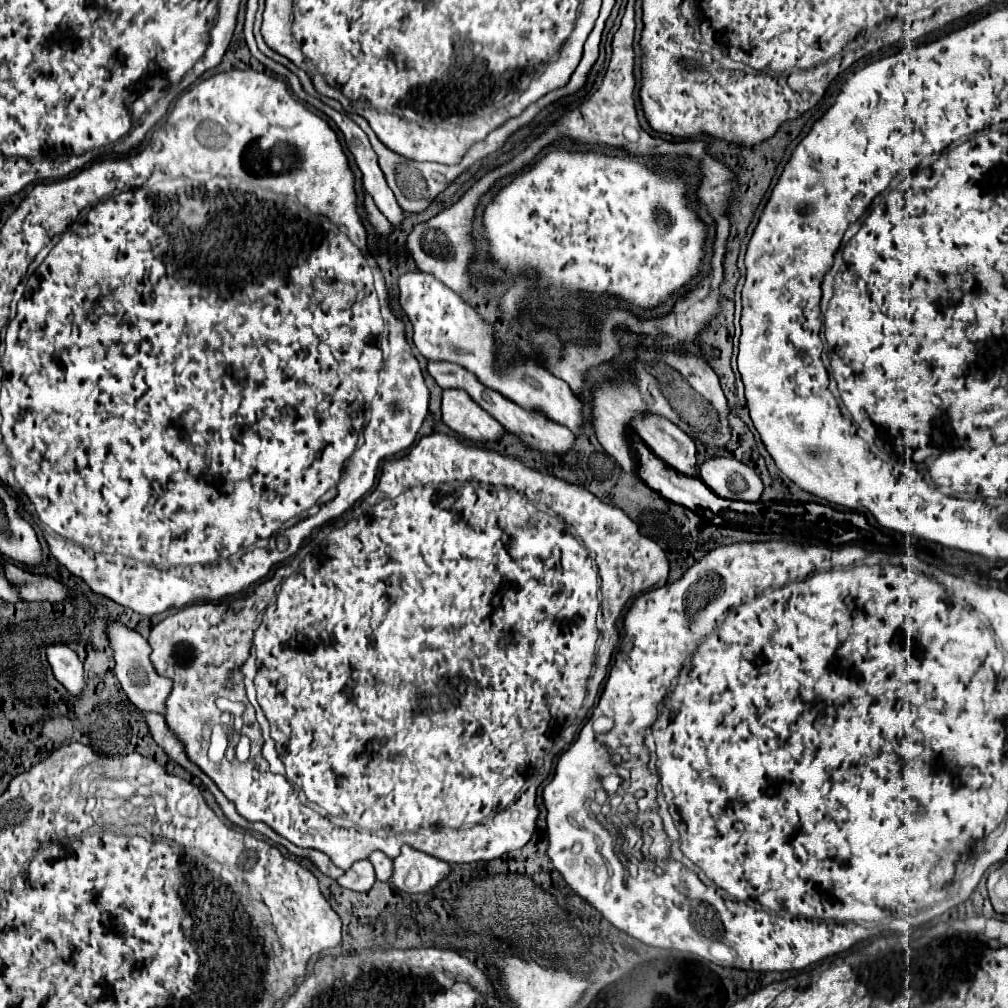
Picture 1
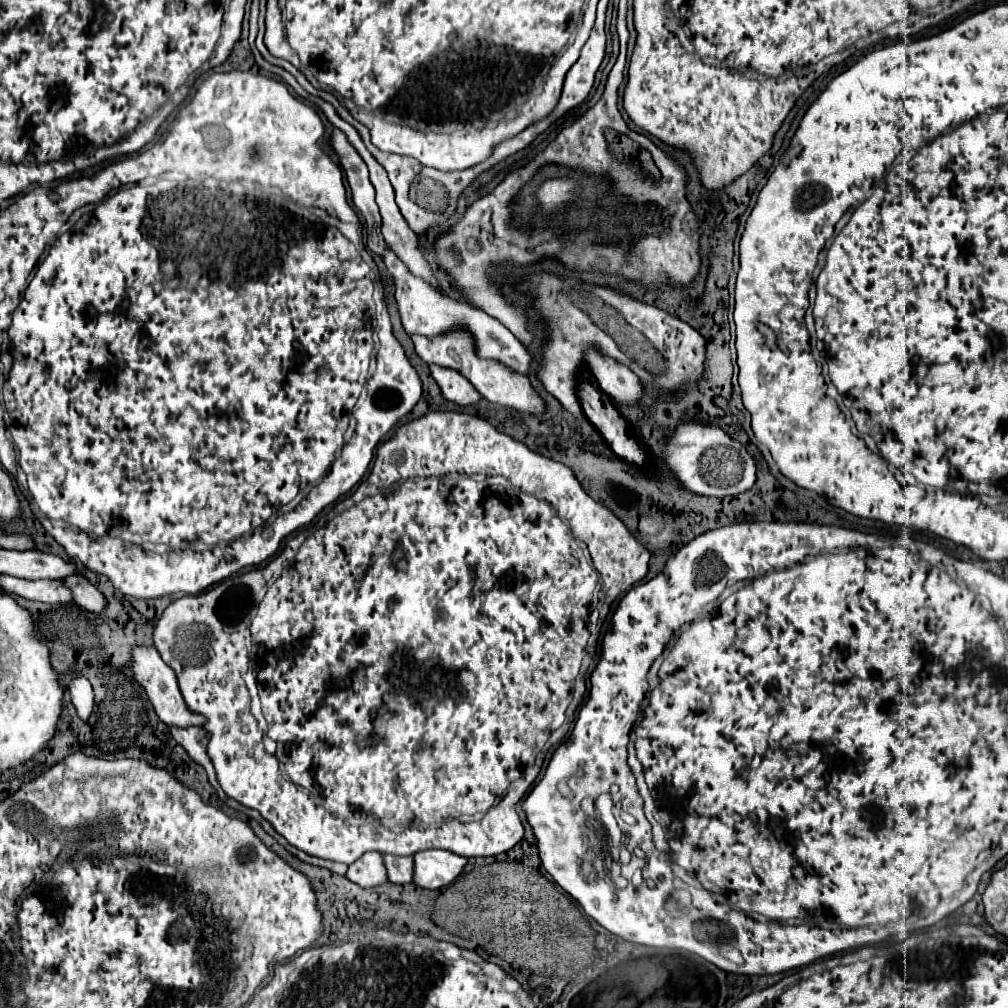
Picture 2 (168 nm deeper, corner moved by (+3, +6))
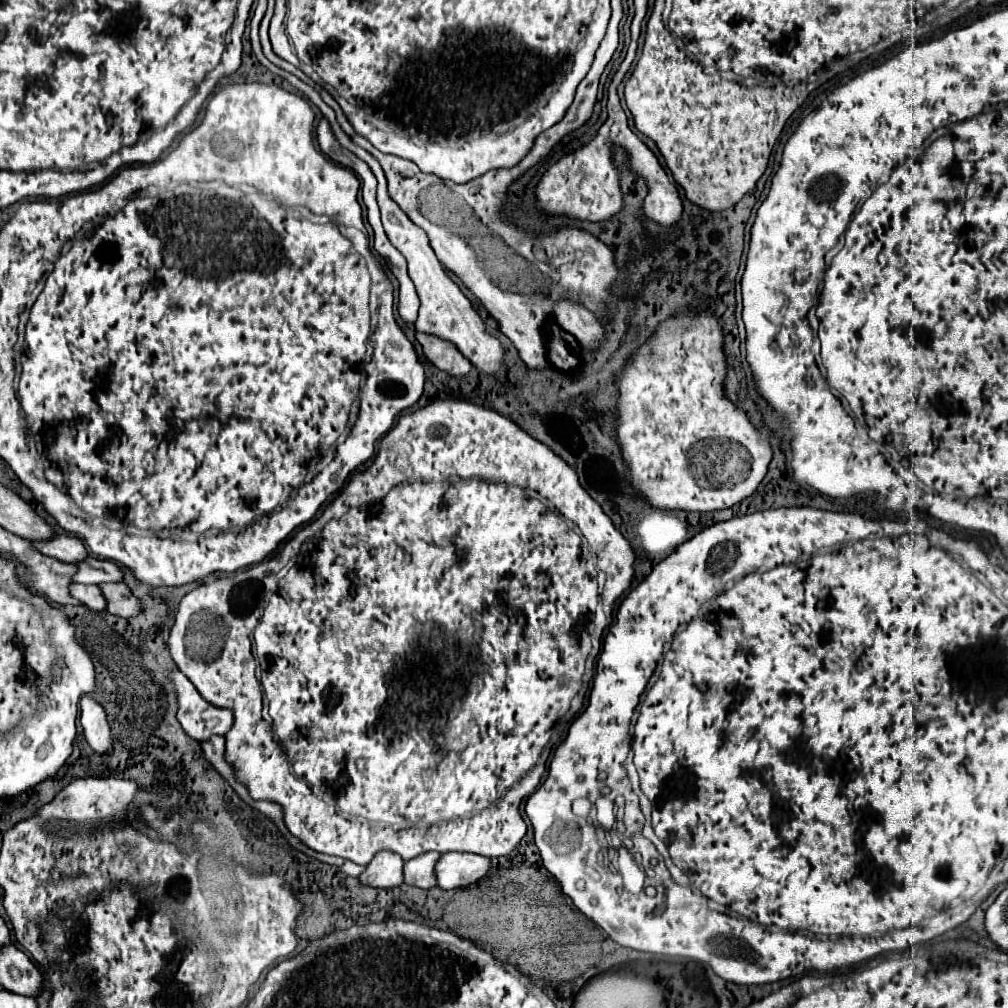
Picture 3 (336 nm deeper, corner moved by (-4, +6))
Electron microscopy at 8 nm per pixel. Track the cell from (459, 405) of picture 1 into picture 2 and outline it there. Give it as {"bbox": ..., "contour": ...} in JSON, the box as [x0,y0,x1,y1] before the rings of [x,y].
{"bbox":[430,364,480,406],"contour":[[[430,364],[430,374],[438,382],[438,386],[442,388],[442,394],[444,394],[446,400],[450,400],[450,402],[454,402],[458,406],[474,406],[474,404],[478,404],[478,400],[480,400],[478,390],[458,370]]]}

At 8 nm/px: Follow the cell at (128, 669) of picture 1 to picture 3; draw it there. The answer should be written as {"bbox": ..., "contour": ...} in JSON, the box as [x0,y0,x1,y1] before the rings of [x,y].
{"bbox":[169,670,231,740],"contour":[[[171,670],[169,674],[171,684],[177,692],[177,720],[181,722],[183,730],[193,738],[193,740],[207,740],[213,734],[225,734],[231,728],[231,710],[225,708],[215,708],[209,702],[205,702],[195,686],[189,682],[189,678],[179,670]]]}

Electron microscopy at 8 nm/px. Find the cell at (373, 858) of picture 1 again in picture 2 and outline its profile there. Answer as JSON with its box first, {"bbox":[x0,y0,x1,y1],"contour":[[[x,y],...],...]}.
{"bbox":[384,854,414,884],"contour":[[[384,854],[384,864],[386,864],[386,870],[388,870],[388,878],[394,884],[412,882],[412,878],[414,878],[414,858],[412,856],[400,858],[400,856]]]}

